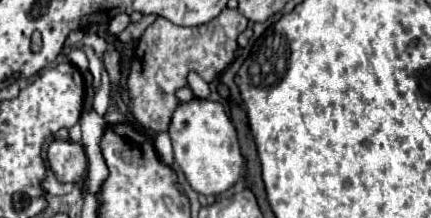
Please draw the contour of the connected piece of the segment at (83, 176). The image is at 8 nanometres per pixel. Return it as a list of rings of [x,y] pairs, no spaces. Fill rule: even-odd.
[[[53,140],[47,148],[47,158],[53,174],[59,182],[81,184],[83,198],[89,194],[87,176],[89,176],[89,160],[85,146],[71,140]]]

